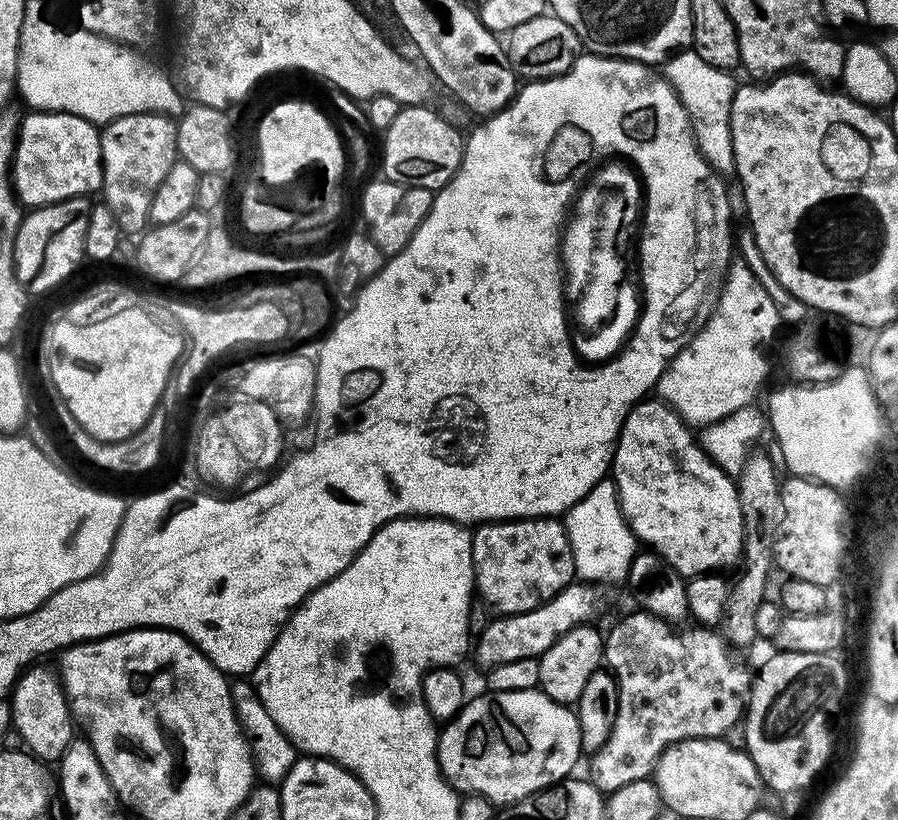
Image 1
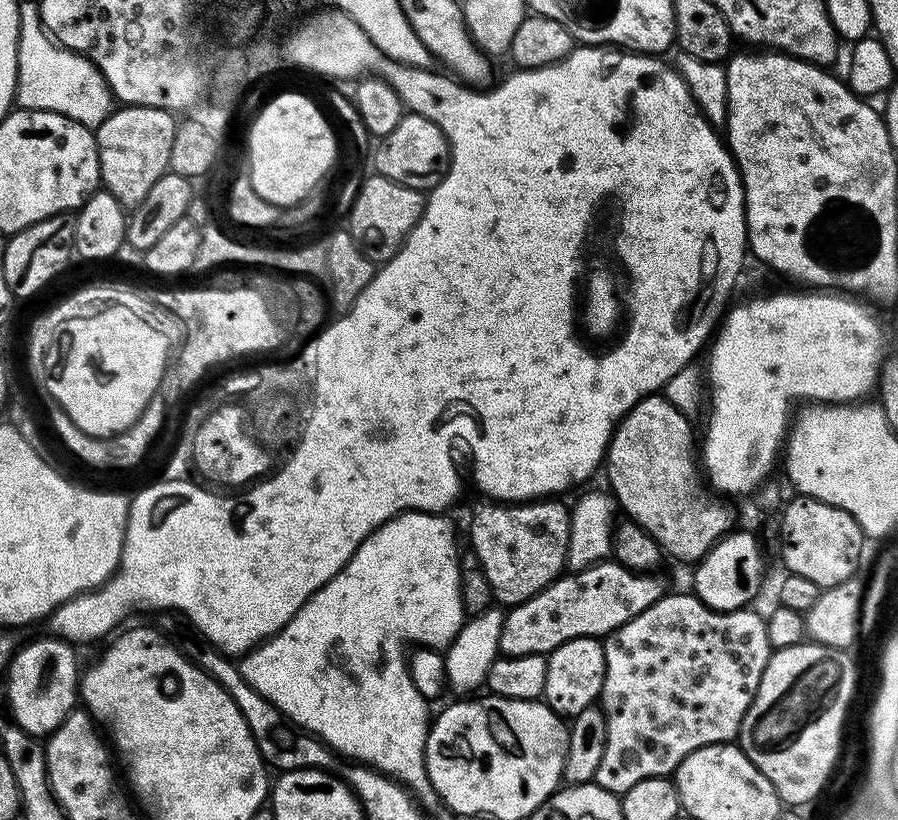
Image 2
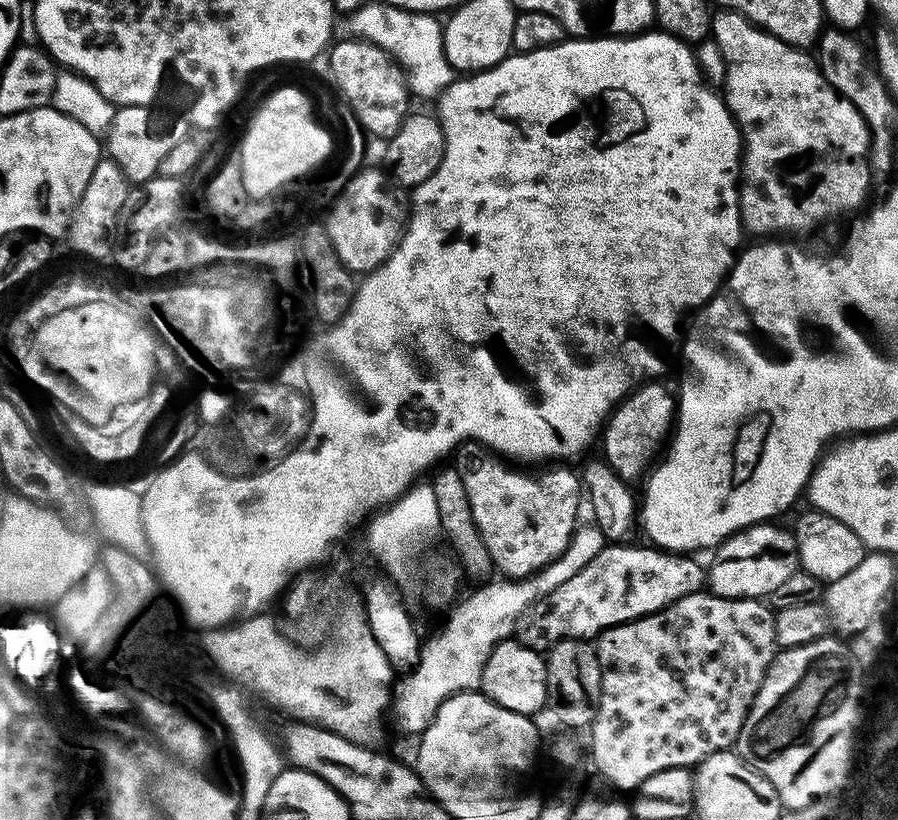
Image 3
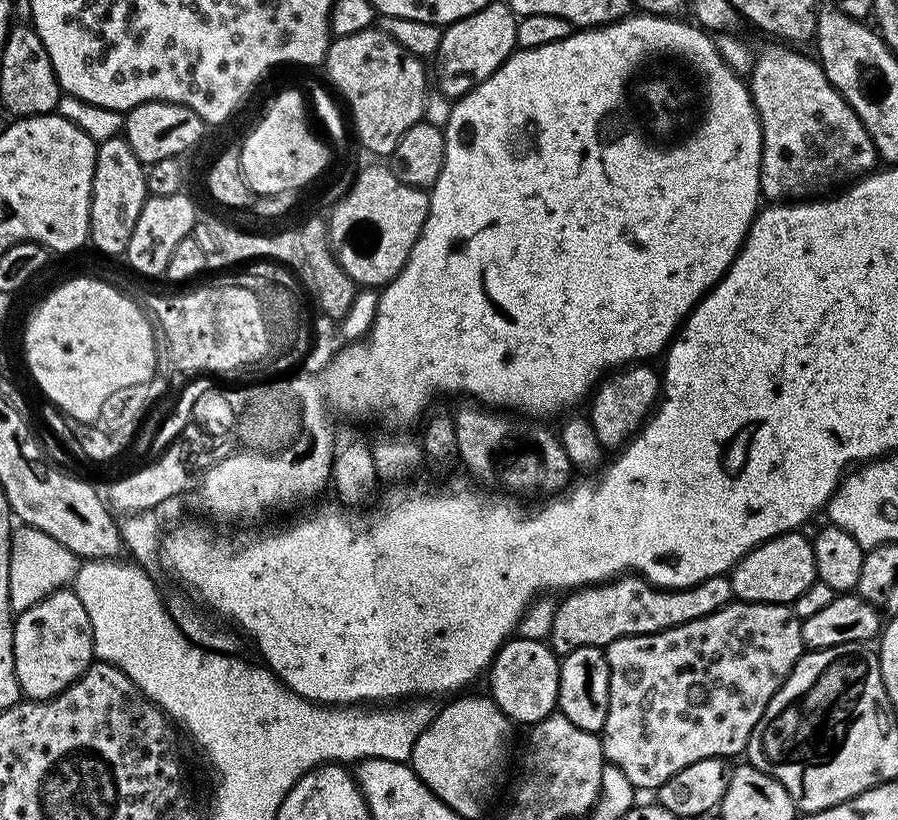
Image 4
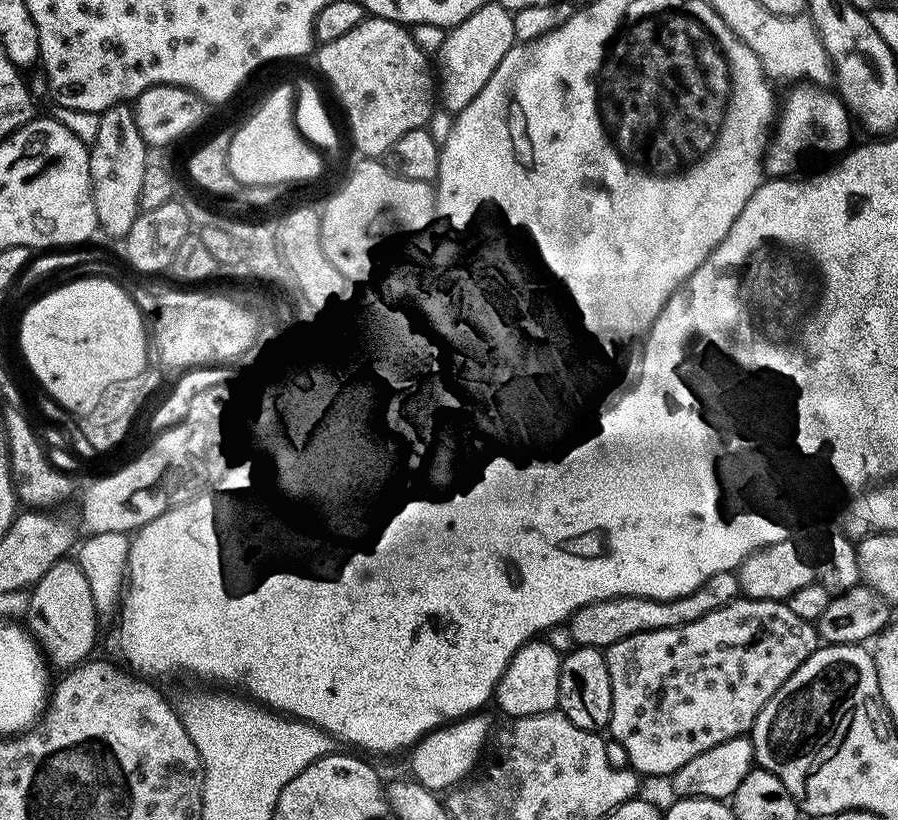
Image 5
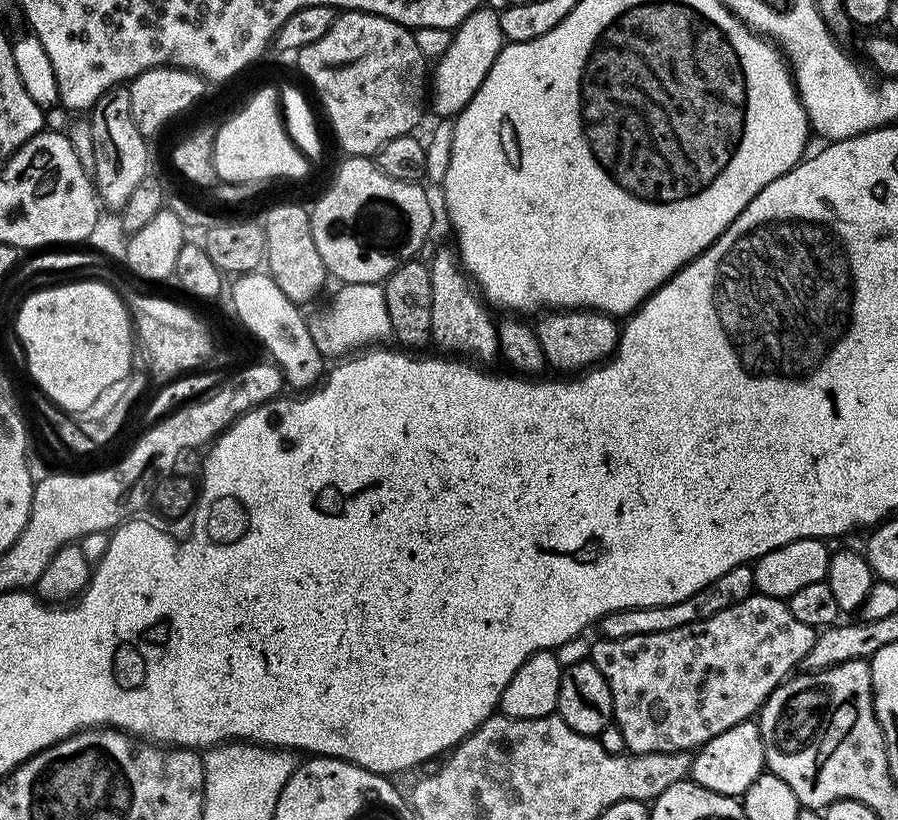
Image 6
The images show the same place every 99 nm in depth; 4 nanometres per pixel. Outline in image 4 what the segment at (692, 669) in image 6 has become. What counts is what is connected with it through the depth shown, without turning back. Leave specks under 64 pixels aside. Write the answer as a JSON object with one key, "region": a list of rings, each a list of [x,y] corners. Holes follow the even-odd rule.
{"region":[[[733,602],[702,618],[694,618],[682,626],[674,626],[661,632],[651,632],[645,636],[618,638],[613,644],[607,645],[610,694],[608,695],[606,722],[600,736],[600,745],[604,747],[605,761],[618,770],[622,770],[622,774],[626,774],[626,778],[632,783],[633,788],[659,790],[667,780],[674,778],[674,774],[678,774],[678,770],[686,770],[686,766],[690,766],[694,762],[706,758],[714,758],[715,760],[729,758],[728,756],[736,756],[739,752],[741,755],[747,749],[750,734],[754,730],[754,726],[758,726],[758,718],[762,718],[770,698],[774,698],[774,694],[782,686],[782,682],[790,674],[792,667],[797,664],[806,651],[801,625],[802,620],[795,615],[789,605]]]}

